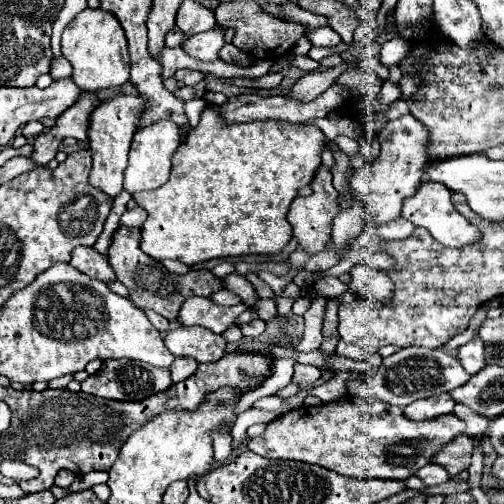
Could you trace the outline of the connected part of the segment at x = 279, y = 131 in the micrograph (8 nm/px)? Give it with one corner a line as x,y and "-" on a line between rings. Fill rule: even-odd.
207,106
201,114
199,126
195,130
191,130
191,134
187,136
185,146
179,146
177,152
173,154
173,168
171,168
169,180
163,186
159,186
157,190
145,190
145,192
137,192
133,196
141,208
147,208
147,220
143,224
143,234
141,234
143,252
155,260
171,258
171,260
179,260
187,266
195,266
195,264
207,262
211,258
229,258
229,256
243,256
243,254
267,254
267,256
279,254
283,250
283,246
291,240
291,224
287,222
289,206
295,200
297,190
311,184
311,180
315,178
315,174
321,166
321,152
323,152
325,144
327,144
327,140
317,126
289,124
289,122
279,122
279,120
265,120
265,122
261,120
261,122
225,126
225,124
221,124
221,118
217,116
217,112
213,112
213,106

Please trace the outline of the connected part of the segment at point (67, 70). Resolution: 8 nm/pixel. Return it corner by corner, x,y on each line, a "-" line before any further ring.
59,56
51,60
51,70
49,70
53,80
61,80
61,78
69,78
71,76
71,64
67,58

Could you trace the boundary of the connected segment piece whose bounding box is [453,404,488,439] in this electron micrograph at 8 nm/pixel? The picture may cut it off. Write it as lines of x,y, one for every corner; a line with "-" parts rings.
456,404
453,413
466,423
464,434
472,439
478,439
484,435
488,428
488,418
475,414
468,406

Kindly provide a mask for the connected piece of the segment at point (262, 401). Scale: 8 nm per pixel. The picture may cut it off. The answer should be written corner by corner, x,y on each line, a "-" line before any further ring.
271,396
271,398
259,398
257,402
253,402
253,408
275,410
275,412
279,412
279,414
285,414
285,412
287,412
287,406
285,406
283,400
277,398
277,396

